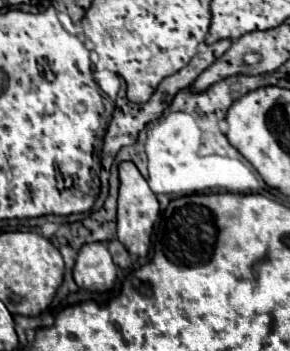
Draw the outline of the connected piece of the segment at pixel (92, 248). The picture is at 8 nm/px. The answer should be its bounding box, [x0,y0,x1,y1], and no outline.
[73,242,117,292]

